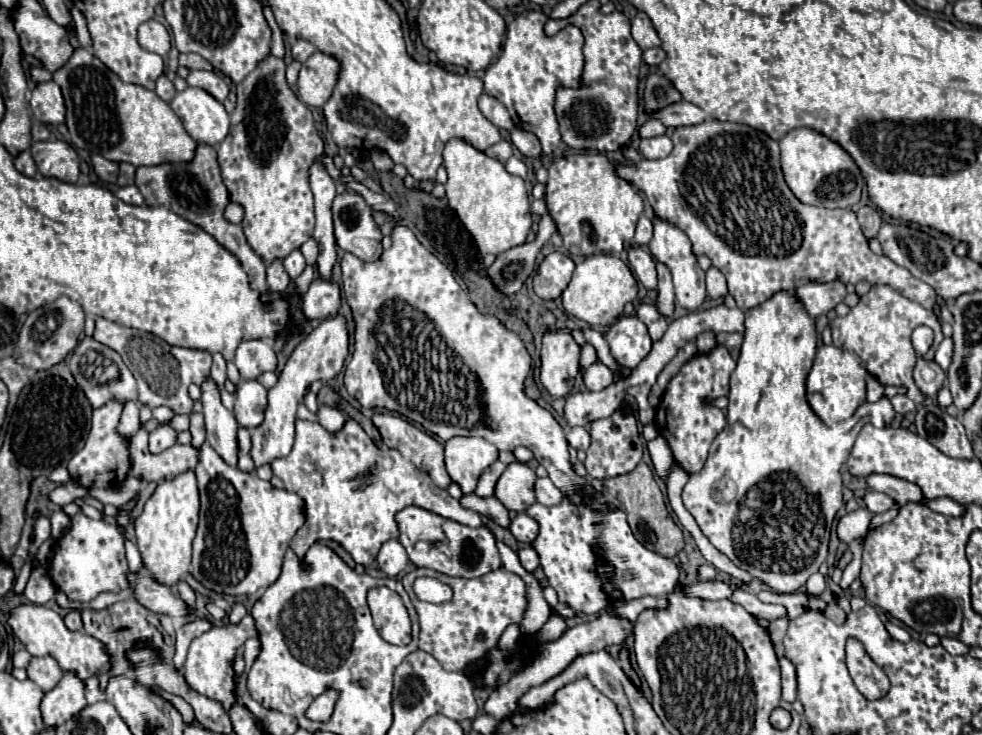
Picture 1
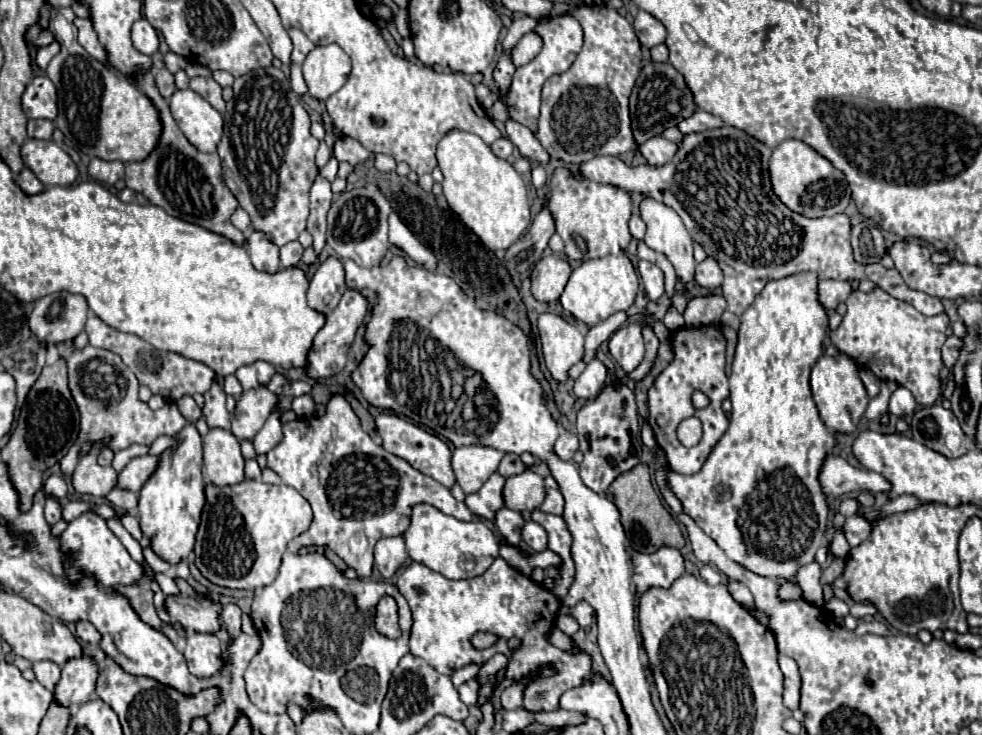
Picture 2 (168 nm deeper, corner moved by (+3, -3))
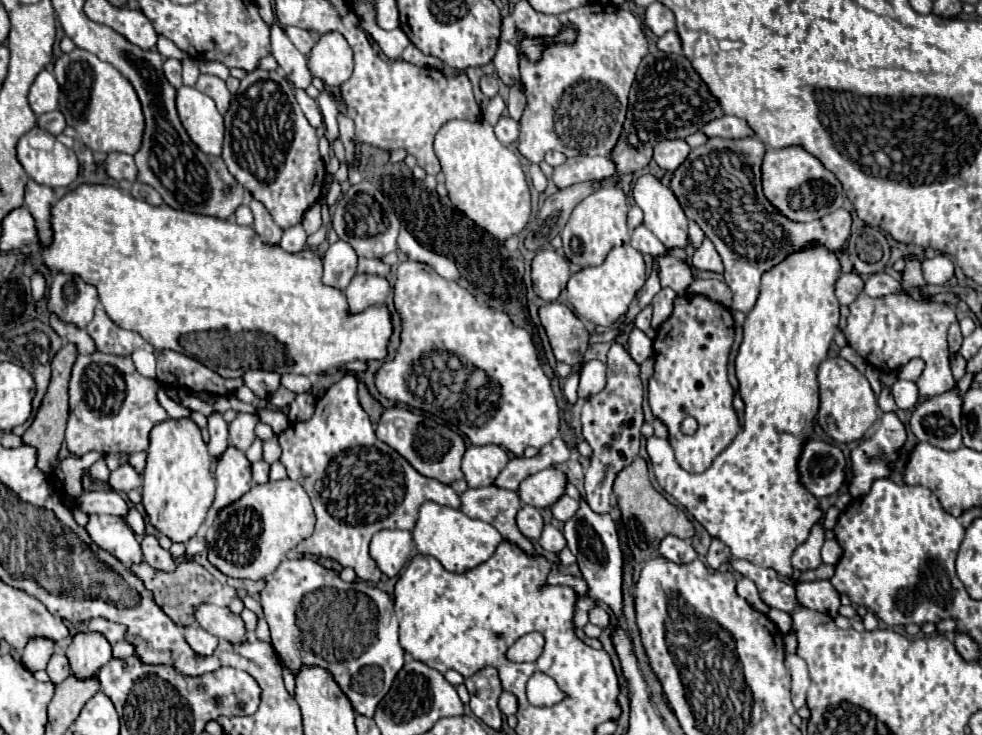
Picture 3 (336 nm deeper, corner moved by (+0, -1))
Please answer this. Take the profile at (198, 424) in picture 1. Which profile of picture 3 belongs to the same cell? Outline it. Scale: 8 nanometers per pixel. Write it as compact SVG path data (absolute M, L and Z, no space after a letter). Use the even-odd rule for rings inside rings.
M166 418L166 422L158 422L158 426L150 430L148 460L142 478L142 504L160 534L166 534L172 542L188 542L196 536L214 500L214 470L200 428L192 418Z

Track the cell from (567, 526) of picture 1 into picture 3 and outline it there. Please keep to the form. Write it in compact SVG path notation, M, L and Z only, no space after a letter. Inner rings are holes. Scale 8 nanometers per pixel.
M666 536L662 542L660 542L660 550L658 550L660 556L666 556L668 560L676 562L676 564L686 564L686 562L692 562L696 560L696 550L692 548L690 542L678 538L678 536Z

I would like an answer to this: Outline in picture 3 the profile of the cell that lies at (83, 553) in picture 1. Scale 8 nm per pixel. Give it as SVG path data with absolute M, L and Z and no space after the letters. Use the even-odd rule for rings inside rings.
M92 514L86 526L90 538L118 560L122 560L128 568L142 560L140 544L132 532L132 528L118 516L100 516Z

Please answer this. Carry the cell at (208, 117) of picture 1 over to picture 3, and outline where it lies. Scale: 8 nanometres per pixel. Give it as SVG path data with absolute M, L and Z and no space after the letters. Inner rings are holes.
M194 86L178 88L176 108L192 142L210 156L220 156L224 138L224 120L210 96Z

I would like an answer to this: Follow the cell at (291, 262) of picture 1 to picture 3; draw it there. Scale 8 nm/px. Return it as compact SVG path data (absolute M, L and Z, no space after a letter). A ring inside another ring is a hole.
M302 224L286 228L284 234L282 234L282 240L280 240L280 246L282 246L286 252L292 252L292 254L304 250L304 246L306 246L306 232L304 232Z

